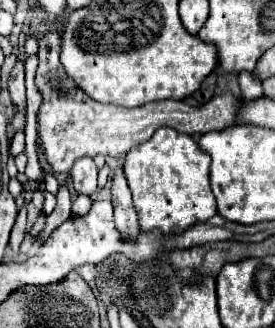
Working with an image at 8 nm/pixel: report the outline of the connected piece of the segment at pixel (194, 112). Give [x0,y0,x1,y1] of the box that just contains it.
[36,29,240,173]

